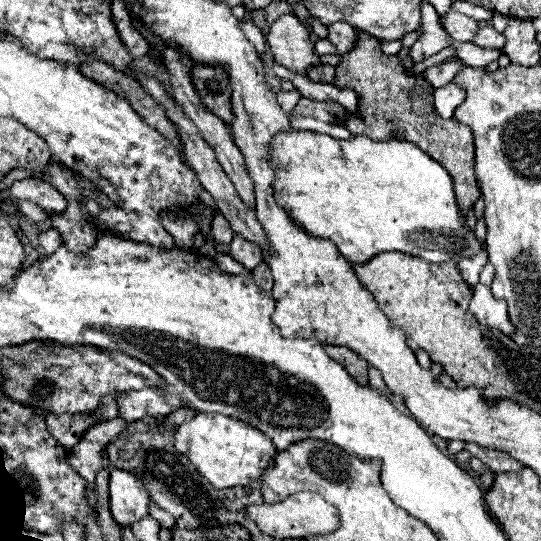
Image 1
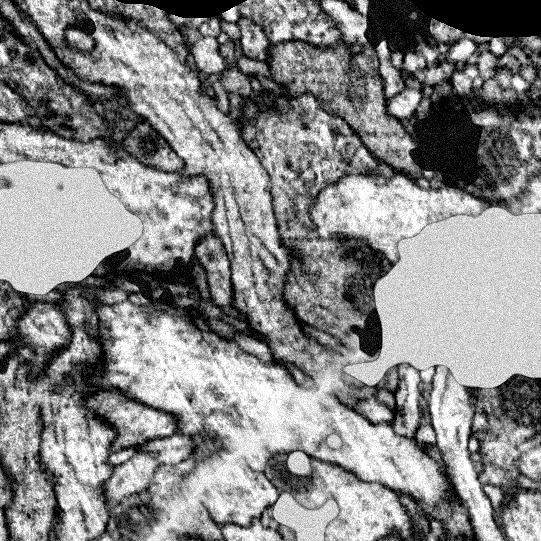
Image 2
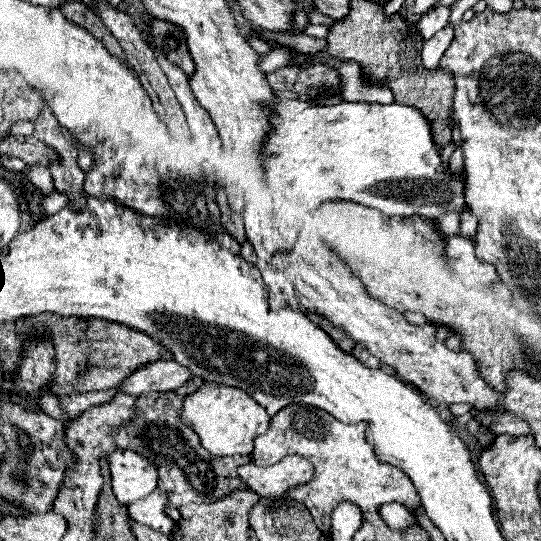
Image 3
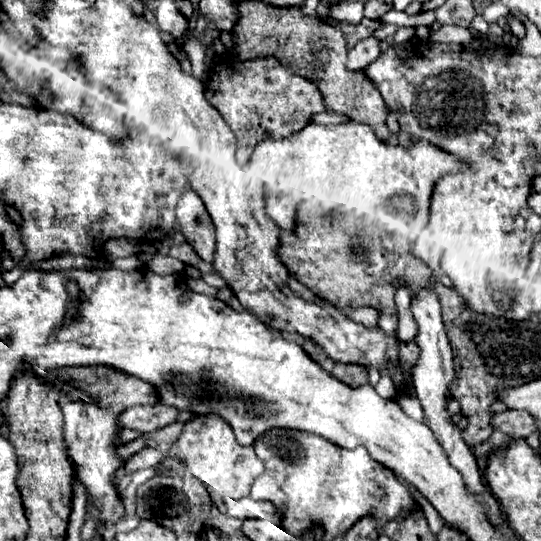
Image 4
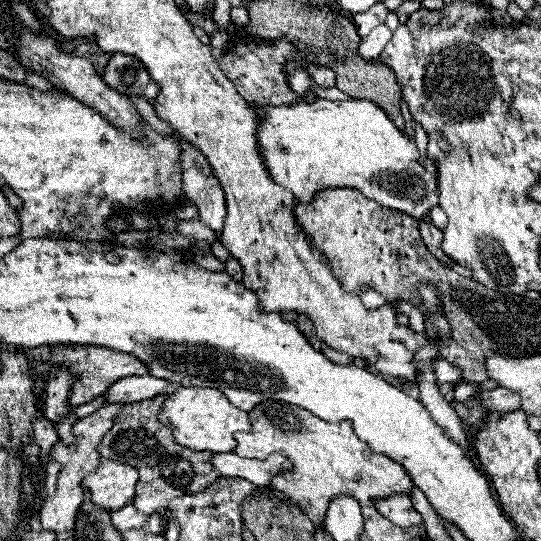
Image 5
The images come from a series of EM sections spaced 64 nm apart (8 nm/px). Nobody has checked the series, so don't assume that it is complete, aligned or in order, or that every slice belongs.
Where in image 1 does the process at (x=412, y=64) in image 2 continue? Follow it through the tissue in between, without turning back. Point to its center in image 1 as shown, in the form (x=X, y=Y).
(x=486, y=37)

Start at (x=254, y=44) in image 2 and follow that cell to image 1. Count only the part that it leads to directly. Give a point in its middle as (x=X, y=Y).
(x=341, y=35)

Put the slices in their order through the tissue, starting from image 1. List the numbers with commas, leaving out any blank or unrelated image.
1, 3, 5, 4, 2

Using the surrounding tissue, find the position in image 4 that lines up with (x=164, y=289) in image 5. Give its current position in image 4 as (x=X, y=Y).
(x=156, y=308)

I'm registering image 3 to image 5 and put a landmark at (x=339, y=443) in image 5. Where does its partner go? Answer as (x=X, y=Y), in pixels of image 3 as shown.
(x=351, y=446)

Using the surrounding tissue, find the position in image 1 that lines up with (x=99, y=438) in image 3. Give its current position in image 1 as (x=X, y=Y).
(x=99, y=460)

